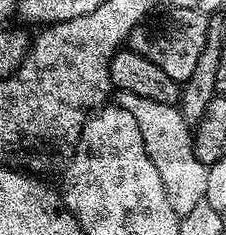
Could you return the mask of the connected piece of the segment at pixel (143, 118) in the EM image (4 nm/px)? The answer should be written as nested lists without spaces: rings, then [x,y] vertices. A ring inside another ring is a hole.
[[[127,91],[117,92],[116,98],[117,106],[128,109],[136,117],[148,157],[152,157],[152,165],[156,165],[160,181],[166,184],[172,209],[180,217],[191,213],[196,205],[204,202],[208,185],[208,167],[196,157],[191,126],[175,104],[148,101],[148,97],[136,97],[136,93]]]

